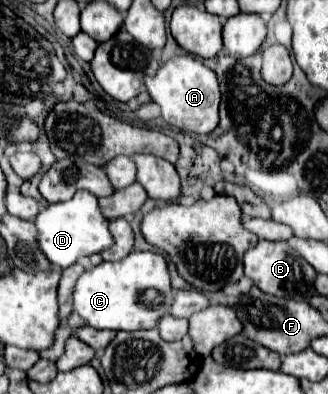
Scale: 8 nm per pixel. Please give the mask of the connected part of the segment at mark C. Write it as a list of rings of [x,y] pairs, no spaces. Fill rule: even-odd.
[[[130,252],[124,260],[102,262],[86,270],[74,290],[74,310],[92,328],[142,330],[156,328],[158,320],[170,312],[174,302],[168,264],[158,252]],[[158,290],[158,292],[146,292]]]

